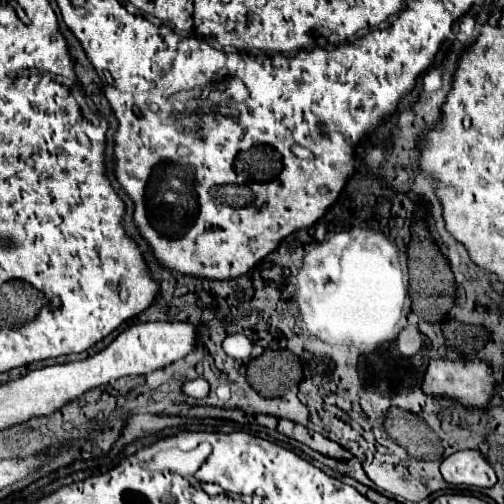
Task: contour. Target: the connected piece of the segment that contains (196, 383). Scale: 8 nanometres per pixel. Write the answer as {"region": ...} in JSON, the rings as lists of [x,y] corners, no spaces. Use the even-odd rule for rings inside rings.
{"region":[[[196,378],[196,380],[186,382],[186,384],[182,386],[182,392],[184,392],[186,396],[192,396],[192,398],[206,398],[208,392],[210,392],[210,384],[208,384],[208,380],[204,380],[204,378]]]}

